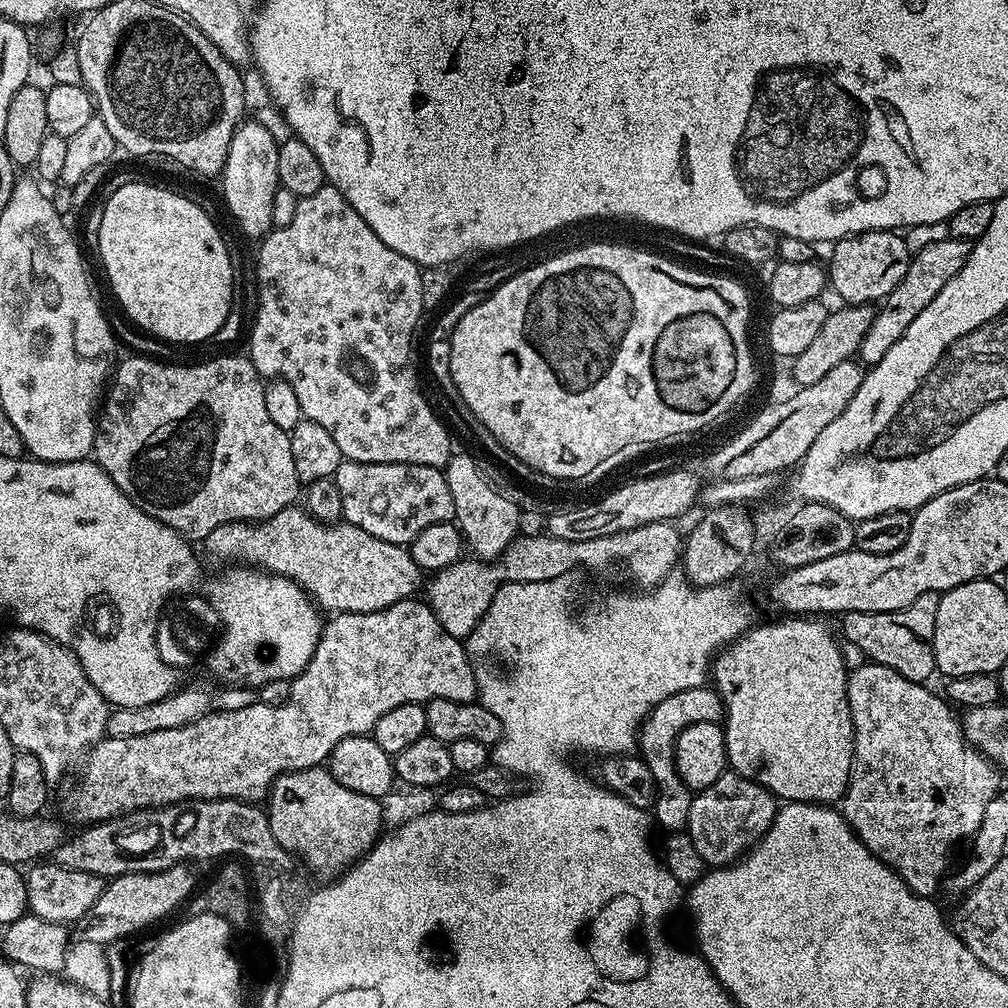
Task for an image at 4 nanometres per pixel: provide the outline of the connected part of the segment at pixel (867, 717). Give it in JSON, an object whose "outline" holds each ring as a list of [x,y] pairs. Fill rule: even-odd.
{"outline":[[[860,662],[857,668],[853,667],[848,673],[848,685],[846,686],[846,698],[850,706],[850,718],[852,719],[852,733],[854,742],[852,743],[852,769],[848,779],[848,788],[842,797],[842,811],[849,826],[856,831],[856,837],[870,849],[876,857],[886,866],[890,866],[920,896],[929,898],[935,897],[936,891],[940,888],[940,879],[944,876],[944,871],[948,868],[948,851],[955,844],[960,844],[964,839],[975,837],[982,826],[982,816],[986,814],[986,806],[996,797],[997,792],[1002,787],[1001,773],[995,764],[980,753],[980,749],[974,748],[969,740],[964,736],[962,720],[959,715],[955,716],[953,705],[949,703],[943,695],[935,696],[924,684],[910,682],[910,678],[902,678],[894,670],[890,670],[881,664],[871,662]]]}

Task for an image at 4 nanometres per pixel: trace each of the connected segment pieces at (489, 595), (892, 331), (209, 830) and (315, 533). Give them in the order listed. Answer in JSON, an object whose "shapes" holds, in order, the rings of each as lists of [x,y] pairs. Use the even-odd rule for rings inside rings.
{"shapes":[[[[541,534],[541,536],[524,535],[517,535],[516,539],[510,542],[510,546],[506,546],[502,558],[495,560],[481,560],[479,558],[468,560],[469,558],[462,558],[450,566],[440,568],[436,572],[431,573],[429,580],[432,581],[429,584],[427,581],[426,584],[426,592],[428,588],[426,603],[432,607],[432,612],[438,618],[441,626],[446,630],[446,634],[450,634],[455,640],[461,642],[467,641],[468,635],[474,630],[474,626],[478,626],[482,614],[486,614],[486,610],[490,610],[490,602],[494,602],[494,594],[498,594],[498,590],[503,584],[546,582],[565,574],[575,573],[575,568],[579,569],[581,567],[581,541],[554,538],[547,534]]],[[[949,238],[937,244],[931,244],[926,250],[915,253],[909,259],[906,278],[902,278],[902,282],[894,286],[891,294],[884,297],[878,311],[873,315],[872,325],[866,338],[862,338],[858,356],[865,365],[877,364],[882,362],[882,358],[886,358],[886,350],[890,350],[890,346],[894,346],[894,342],[898,342],[898,338],[906,334],[910,322],[914,322],[914,318],[918,318],[918,314],[926,310],[930,302],[934,302],[938,290],[942,290],[942,286],[946,286],[946,282],[950,282],[950,278],[958,274],[960,265],[966,262],[969,251],[969,245],[965,241]]],[[[216,799],[199,801],[195,808],[197,808],[196,820],[194,816],[193,824],[186,834],[186,837],[188,837],[186,842],[196,857],[202,860],[218,858],[220,856],[227,857],[232,856],[232,848],[244,848],[244,858],[247,858],[249,861],[262,860],[258,862],[271,862],[276,866],[283,865],[282,862],[286,859],[286,853],[280,847],[279,842],[269,838],[270,833],[265,824],[266,812],[263,807],[237,802],[234,799]],[[232,812],[240,812],[240,820],[236,820],[236,816],[232,816]],[[232,824],[240,824],[240,840],[248,840],[248,836],[252,836],[252,844],[232,844]]],[[[304,506],[283,508],[265,520],[218,526],[202,542],[202,552],[212,560],[243,562],[290,578],[328,614],[382,610],[399,600],[413,599],[422,588],[422,569],[405,545],[382,542],[382,538],[374,538],[374,534],[347,522],[316,520]]]]}

